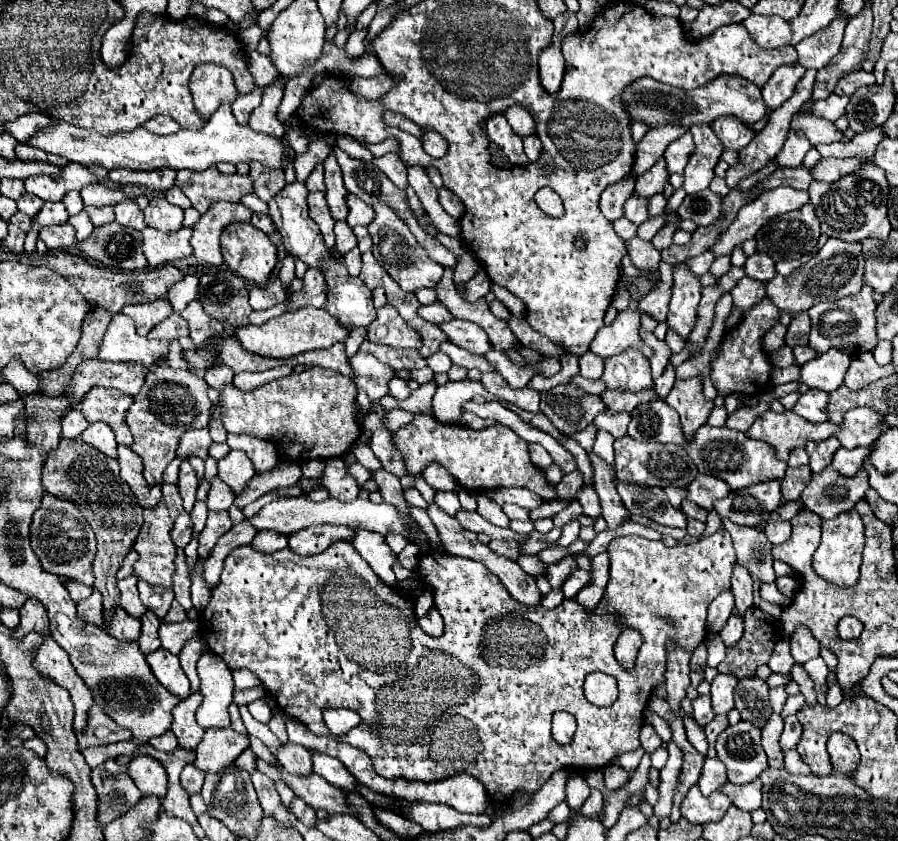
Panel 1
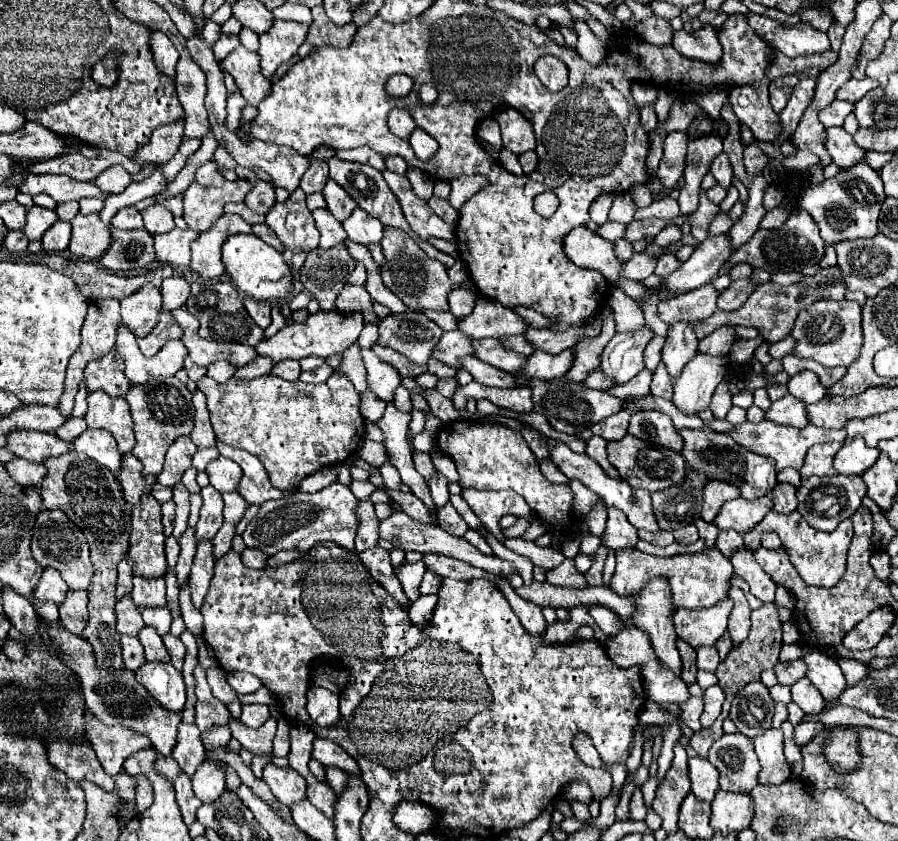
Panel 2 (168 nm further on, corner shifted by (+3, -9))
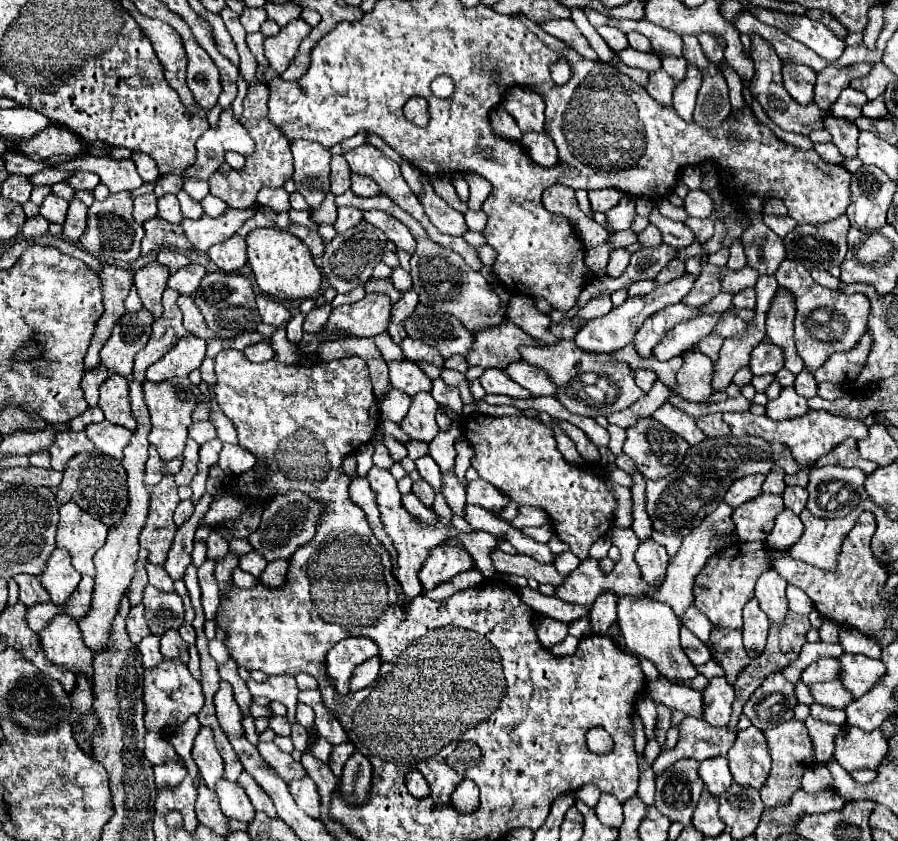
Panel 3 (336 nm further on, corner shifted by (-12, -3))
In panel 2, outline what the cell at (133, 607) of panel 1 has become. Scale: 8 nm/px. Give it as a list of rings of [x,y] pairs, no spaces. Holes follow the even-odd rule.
[[[129,595],[121,597],[115,605],[115,615],[117,615],[117,631],[125,633],[125,635],[137,635],[145,623],[141,617],[139,607],[133,603],[133,599]]]

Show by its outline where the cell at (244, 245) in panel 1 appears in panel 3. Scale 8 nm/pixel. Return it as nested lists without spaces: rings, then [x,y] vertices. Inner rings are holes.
[[[254,229],[248,239],[248,265],[262,293],[274,299],[310,299],[320,291],[322,275],[308,247],[286,229]]]

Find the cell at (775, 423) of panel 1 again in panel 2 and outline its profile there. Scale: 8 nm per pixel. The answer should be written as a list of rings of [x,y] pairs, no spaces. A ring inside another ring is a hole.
[[[761,421],[761,423],[741,423],[735,427],[735,431],[729,433],[739,445],[743,445],[745,449],[751,449],[757,455],[765,455],[775,459],[775,467],[777,471],[785,469],[785,467],[793,467],[793,469],[801,469],[803,465],[803,457],[807,453],[809,447],[825,443],[825,441],[839,441],[843,443],[843,439],[847,437],[845,429],[821,429],[815,425],[807,425],[805,429],[795,429],[795,427],[785,427],[785,425],[777,425],[773,421]]]

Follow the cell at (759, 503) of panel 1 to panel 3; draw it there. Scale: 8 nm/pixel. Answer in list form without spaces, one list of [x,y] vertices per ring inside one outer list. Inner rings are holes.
[[[762,493],[756,499],[750,499],[748,503],[734,509],[734,525],[736,535],[740,541],[766,541],[768,533],[774,527],[774,519],[778,513],[784,511],[784,503],[780,495]]]

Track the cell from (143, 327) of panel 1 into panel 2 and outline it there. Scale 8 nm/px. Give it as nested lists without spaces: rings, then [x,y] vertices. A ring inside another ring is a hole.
[[[143,285],[137,293],[121,299],[123,325],[133,331],[137,339],[149,335],[157,325],[161,313],[161,293],[153,285]]]

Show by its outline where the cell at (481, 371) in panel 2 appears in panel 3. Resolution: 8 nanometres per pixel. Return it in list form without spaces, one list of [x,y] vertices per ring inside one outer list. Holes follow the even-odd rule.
[[[518,361],[518,363],[508,365],[504,371],[516,383],[526,387],[532,395],[556,395],[556,383],[552,383],[552,379],[548,379],[548,373],[544,373],[544,369],[532,367],[526,361]]]

